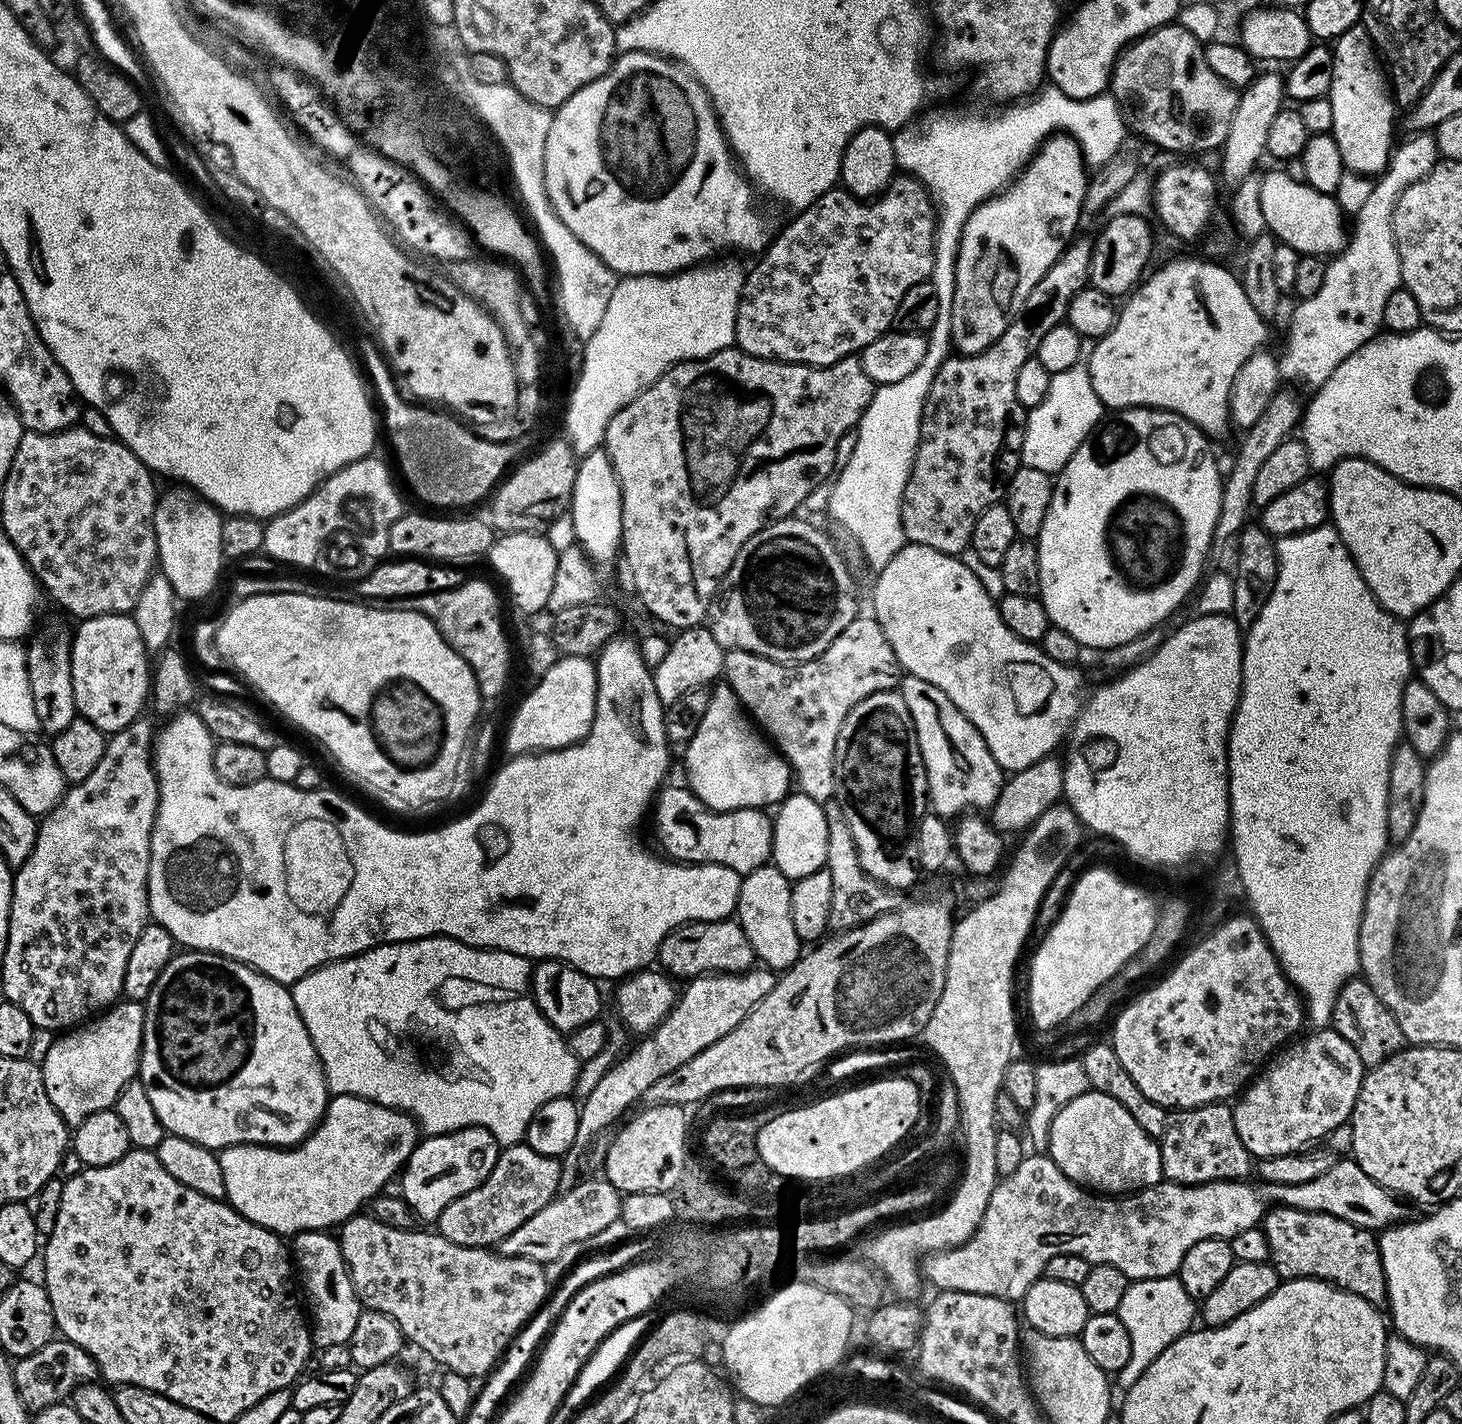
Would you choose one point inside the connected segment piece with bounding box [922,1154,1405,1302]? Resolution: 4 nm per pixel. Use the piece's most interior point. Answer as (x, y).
(1145, 1234)

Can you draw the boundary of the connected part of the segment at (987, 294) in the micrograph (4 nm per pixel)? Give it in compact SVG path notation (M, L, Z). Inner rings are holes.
M1063 134L1049 136L1037 148L1035 156L1021 170L1020 175L1007 188L997 192L996 195L984 201L983 204L979 204L968 215L968 220L964 223L964 228L960 232L960 245L958 246L958 254L956 255L954 302L952 303L952 347L957 353L965 356L977 356L979 352L989 348L1008 329L1010 322L1014 322L1025 311L1026 305L1031 301L1032 294L1036 291L1038 282L1046 274L1046 270L1050 270L1050 266L1054 266L1056 259L1064 255L1065 248L1068 247L1073 237L1077 235L1078 229L1076 227L1079 226L1080 216L1082 217L1082 213L1084 212L1084 195L1086 194L1090 177L1088 172L1084 173L1084 168L1086 169L1084 153L1080 151L1080 145L1072 137Z

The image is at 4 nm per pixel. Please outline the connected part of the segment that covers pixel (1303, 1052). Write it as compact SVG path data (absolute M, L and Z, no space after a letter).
M1331 1026L1312 1030L1309 1036L1303 1036L1292 1042L1297 1044L1289 1043L1239 1093L1235 1101L1232 1113L1238 1138L1242 1138L1242 1146L1246 1146L1246 1150L1254 1158L1301 1151L1305 1147L1303 1144L1308 1144L1311 1140L1323 1141L1324 1136L1334 1130L1334 1126L1342 1126L1352 1119L1354 1102L1358 1098L1358 1090L1366 1071L1362 1058L1358 1058L1358 1050L1354 1050L1354 1046L1350 1046L1350 1042L1346 1042L1346 1038L1342 1038L1342 1034L1338 1034Z

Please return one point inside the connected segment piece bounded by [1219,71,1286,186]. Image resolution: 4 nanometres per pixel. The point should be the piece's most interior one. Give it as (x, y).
(1259, 102)

